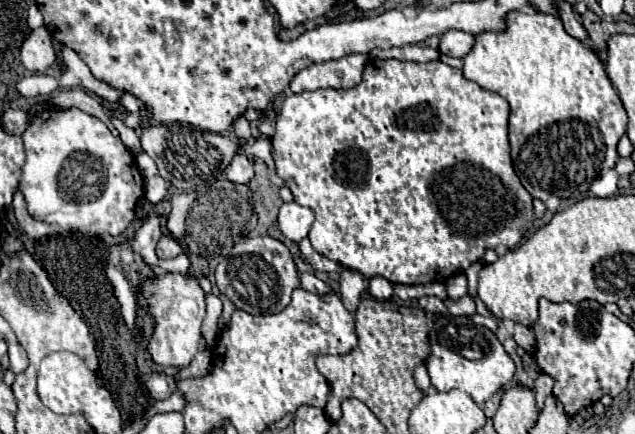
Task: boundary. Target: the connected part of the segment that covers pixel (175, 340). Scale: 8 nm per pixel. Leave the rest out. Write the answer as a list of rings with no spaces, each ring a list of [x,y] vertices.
[[[164,274],[144,280],[140,284],[140,300],[148,312],[152,312],[152,320],[156,320],[156,328],[148,340],[148,354],[160,366],[178,366],[184,368],[192,362],[196,352],[200,350],[202,340],[202,320],[206,316],[204,290],[198,280],[190,274]]]

